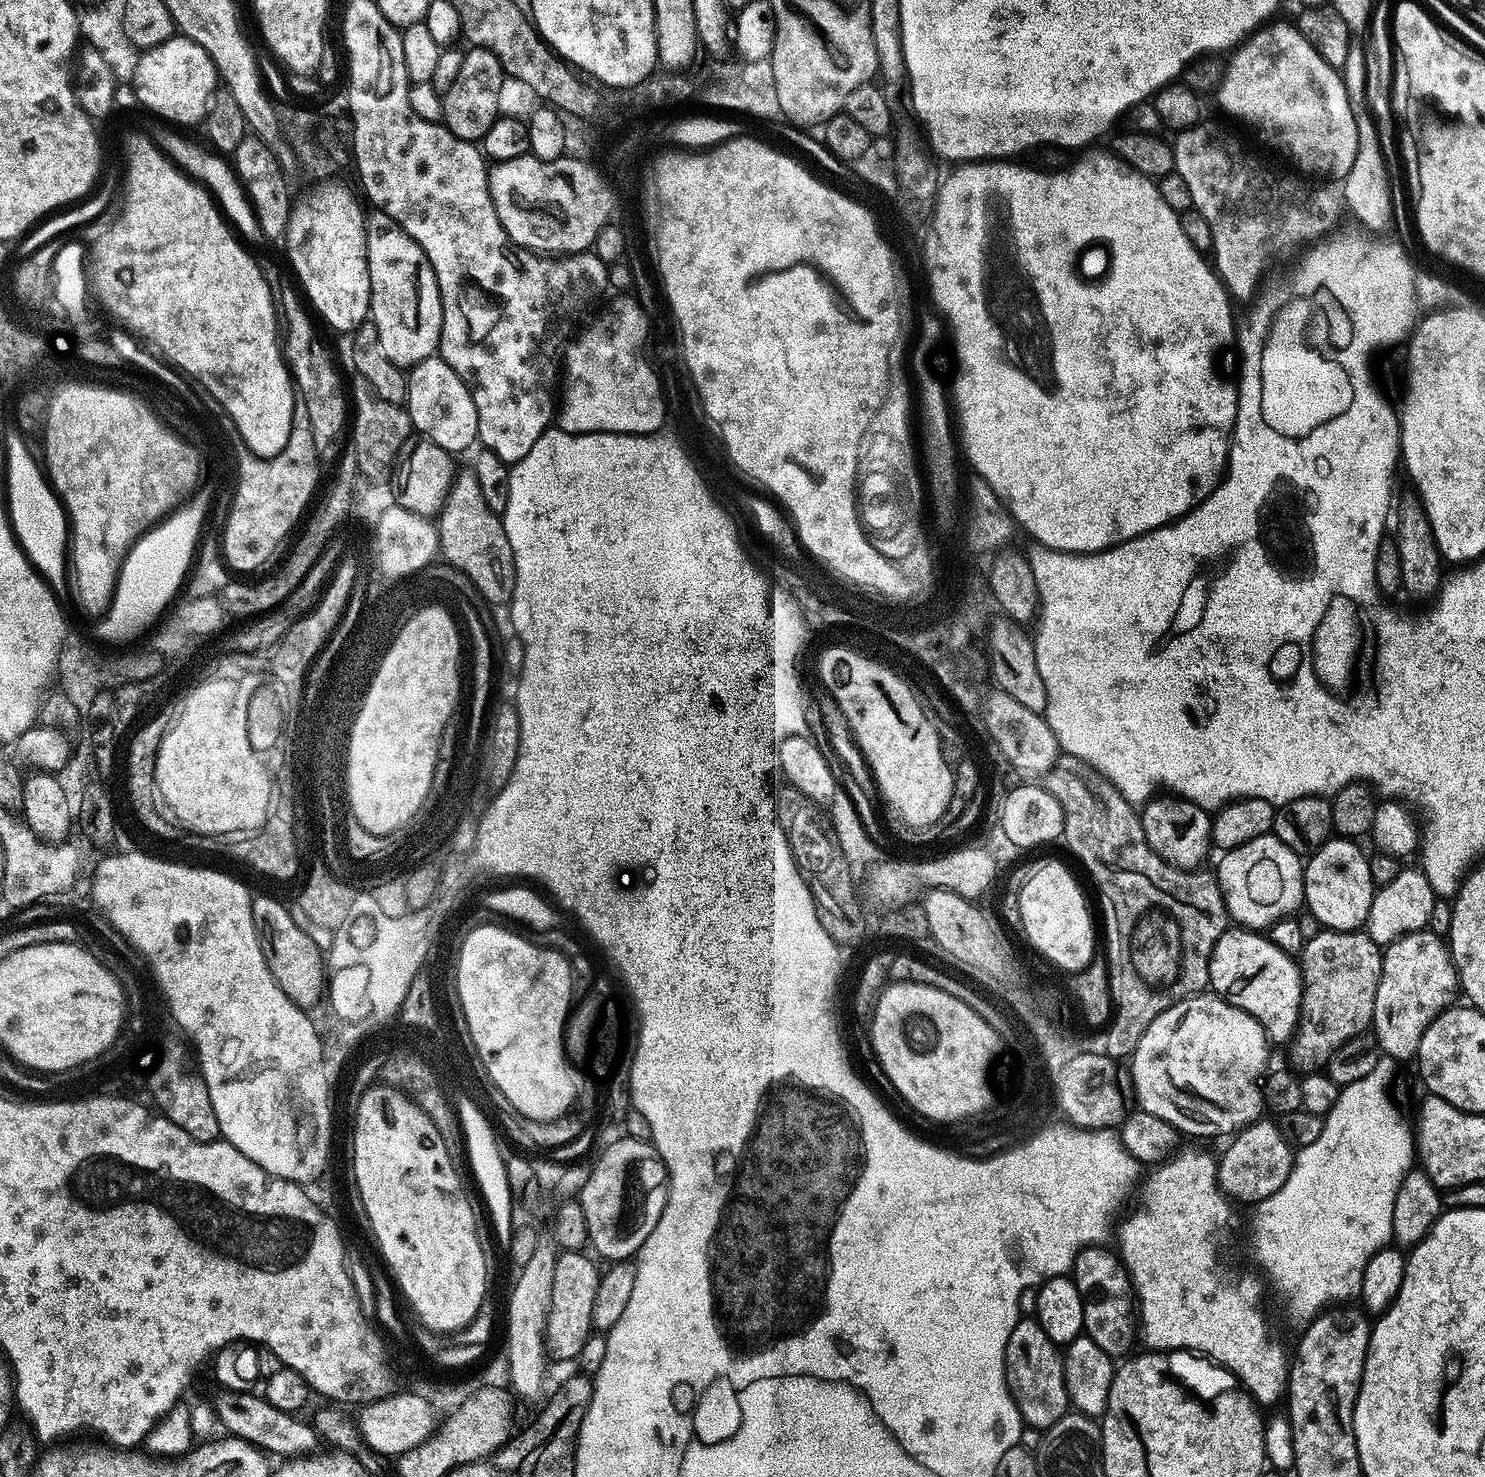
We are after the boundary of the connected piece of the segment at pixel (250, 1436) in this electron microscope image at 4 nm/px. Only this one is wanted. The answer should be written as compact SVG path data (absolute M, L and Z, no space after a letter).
M227 1390L217 1391L214 1409L219 1427L225 1433L245 1440L247 1444L254 1444L257 1448L273 1457L292 1458L312 1454L317 1451L318 1435L313 1425L304 1418L297 1418L293 1413L278 1410L278 1406L270 1406L263 1395L255 1391L230 1392Z

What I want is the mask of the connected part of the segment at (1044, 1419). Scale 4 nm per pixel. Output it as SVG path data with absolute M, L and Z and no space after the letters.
M1021 1318L1016 1321L1014 1330L1010 1330L1004 1369L1008 1375L1008 1389L1012 1391L1025 1425L1043 1430L1054 1426L1054 1422L1068 1415L1070 1405L1064 1377L1064 1357L1050 1334L1042 1330L1035 1318Z

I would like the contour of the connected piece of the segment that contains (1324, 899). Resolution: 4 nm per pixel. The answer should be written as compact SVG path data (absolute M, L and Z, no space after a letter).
M1333 838L1307 857L1304 864L1304 903L1325 929L1354 932L1368 922L1374 885L1370 878L1369 857L1352 838Z

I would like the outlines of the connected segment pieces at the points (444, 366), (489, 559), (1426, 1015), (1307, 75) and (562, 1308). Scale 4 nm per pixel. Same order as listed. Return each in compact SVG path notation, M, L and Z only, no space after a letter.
M439 355L427 356L422 362L418 362L407 373L408 378L408 398L406 401L406 411L412 420L413 429L423 439L434 442L442 446L442 450L453 454L464 452L478 440L478 410L474 406L472 391L464 384L464 379L454 371L445 360L441 360Z
M470 470L457 471L452 489L438 517L438 552L445 556L474 587L480 591L484 600L492 604L511 605L514 586L516 585L516 563L510 550L510 538L506 538L504 521L490 506L486 506L486 498L482 498L482 490L478 486L478 478Z
M1427 930L1406 933L1383 949L1382 974L1378 982L1378 994L1374 998L1374 1014L1371 1031L1380 1043L1383 1055L1391 1056L1397 1062L1411 1061L1422 1042L1422 1034L1448 1008L1453 1007L1452 1000L1458 996L1458 977L1452 961L1449 945L1441 937Z
M1272 23L1257 28L1227 57L1224 76L1214 97L1226 115L1249 124L1262 139L1285 152L1302 171L1312 176L1333 176L1336 182L1343 181L1344 176L1350 174L1350 166L1354 166L1354 154L1358 154L1358 126L1354 122L1343 75L1331 68L1322 54L1306 42L1295 23Z
M561 1251L556 1258L554 1284L548 1307L548 1322L544 1329L544 1347L547 1355L556 1362L575 1361L582 1346L594 1332L592 1311L600 1275L597 1272L597 1261L584 1255L583 1251Z

